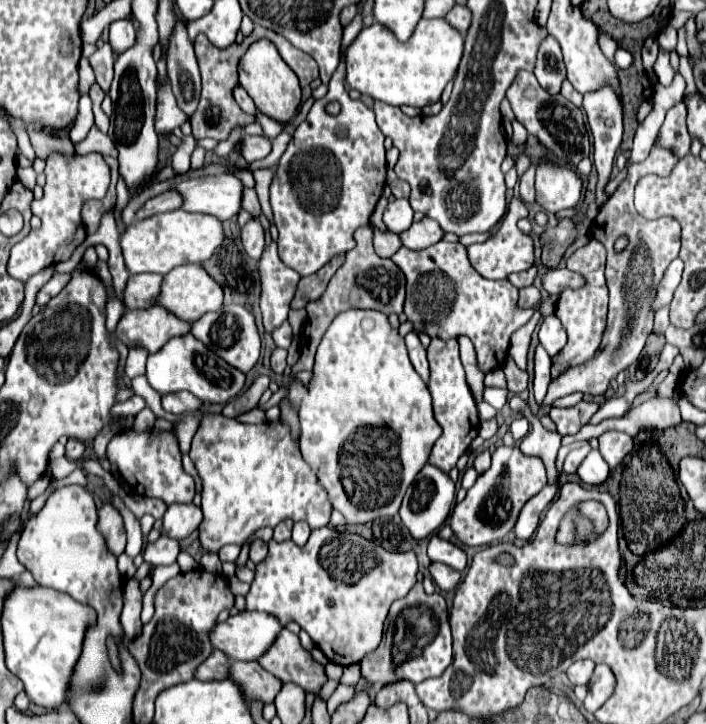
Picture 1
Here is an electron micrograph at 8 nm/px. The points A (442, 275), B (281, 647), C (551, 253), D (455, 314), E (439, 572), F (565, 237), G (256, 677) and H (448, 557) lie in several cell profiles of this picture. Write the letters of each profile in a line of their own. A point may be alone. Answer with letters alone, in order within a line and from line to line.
A D
B
C F
E
G
H

